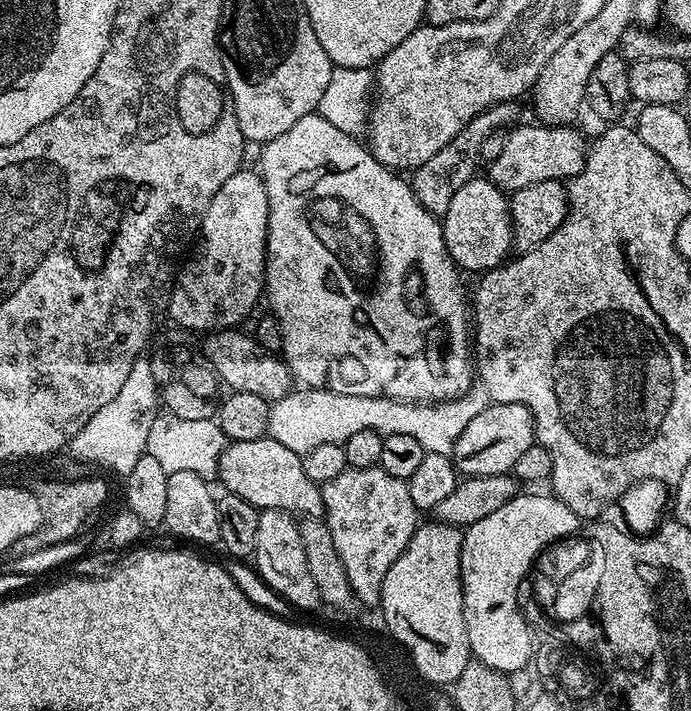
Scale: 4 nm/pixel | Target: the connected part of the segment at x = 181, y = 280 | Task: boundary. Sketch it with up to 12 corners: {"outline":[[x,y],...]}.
{"outline":[[259,171],[210,198],[167,319],[232,330],[261,303],[268,199]]}

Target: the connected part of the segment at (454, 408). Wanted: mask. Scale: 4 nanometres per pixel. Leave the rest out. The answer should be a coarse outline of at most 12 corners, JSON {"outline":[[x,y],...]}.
{"outline":[[304,386],[267,435],[301,454],[358,430],[451,456],[479,395],[413,402]]}

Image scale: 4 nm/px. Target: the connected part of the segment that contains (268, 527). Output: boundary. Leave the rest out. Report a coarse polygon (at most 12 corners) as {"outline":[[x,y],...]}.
{"outline":[[265,508],[260,576],[296,608],[321,607],[297,517]]}

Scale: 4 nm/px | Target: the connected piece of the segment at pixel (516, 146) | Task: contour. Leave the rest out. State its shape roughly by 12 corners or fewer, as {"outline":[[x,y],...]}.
{"outline":[[517,123],[487,165],[505,194],[567,182],[590,144],[576,126]]}

